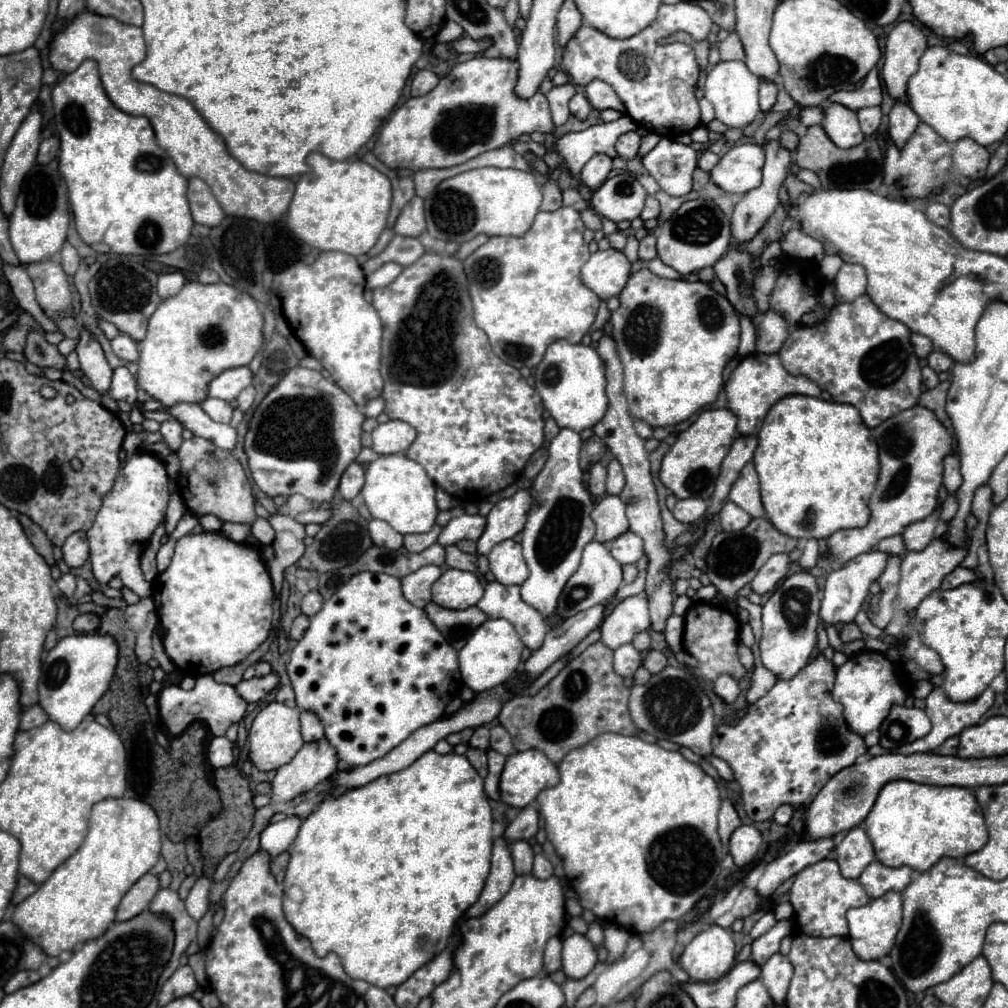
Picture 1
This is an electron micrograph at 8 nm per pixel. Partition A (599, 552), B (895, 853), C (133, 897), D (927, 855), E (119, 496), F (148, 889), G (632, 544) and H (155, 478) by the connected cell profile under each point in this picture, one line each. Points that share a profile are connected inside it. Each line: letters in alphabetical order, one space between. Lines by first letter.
A
B D
C F
E H
G

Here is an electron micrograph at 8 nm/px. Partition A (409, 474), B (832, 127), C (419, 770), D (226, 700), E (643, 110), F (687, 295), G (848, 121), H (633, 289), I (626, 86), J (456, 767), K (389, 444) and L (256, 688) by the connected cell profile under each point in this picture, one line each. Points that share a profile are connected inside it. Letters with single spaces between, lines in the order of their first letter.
A
B G
C J
D
E I
F H
K
L

